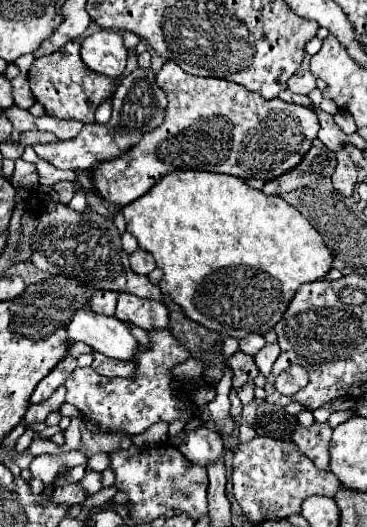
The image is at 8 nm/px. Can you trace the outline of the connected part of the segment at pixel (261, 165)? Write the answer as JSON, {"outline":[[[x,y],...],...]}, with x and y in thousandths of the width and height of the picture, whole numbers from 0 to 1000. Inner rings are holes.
{"outline":[[[452,116],[441,135],[425,146],[431,161],[458,180],[458,207],[447,214],[447,233],[425,241],[414,252],[398,252],[392,264],[360,279],[343,294],[300,306],[272,309],[256,317],[251,340],[262,347],[267,366],[294,378],[300,385],[338,393],[392,366],[409,362],[452,328],[469,324],[507,324],[507,321],[540,321],[540,324],[578,324],[578,328],[621,328],[654,340],[747,340],[779,324],[790,324],[812,306],[828,298],[828,290],[850,279],[850,268],[866,252],[866,222],[850,207],[779,195],[768,188],[714,188],[703,176],[687,176],[665,169],[659,161],[643,161],[616,150],[589,146],[534,146],[501,139],[480,120]]]}

